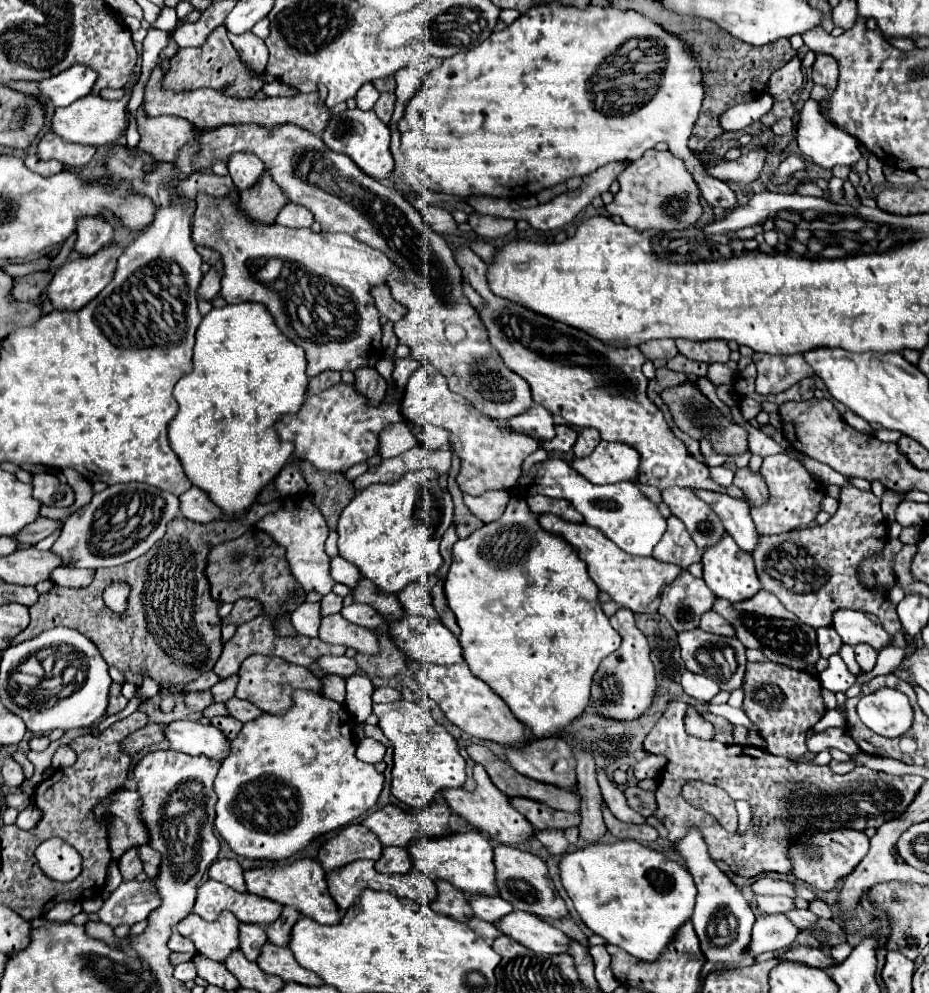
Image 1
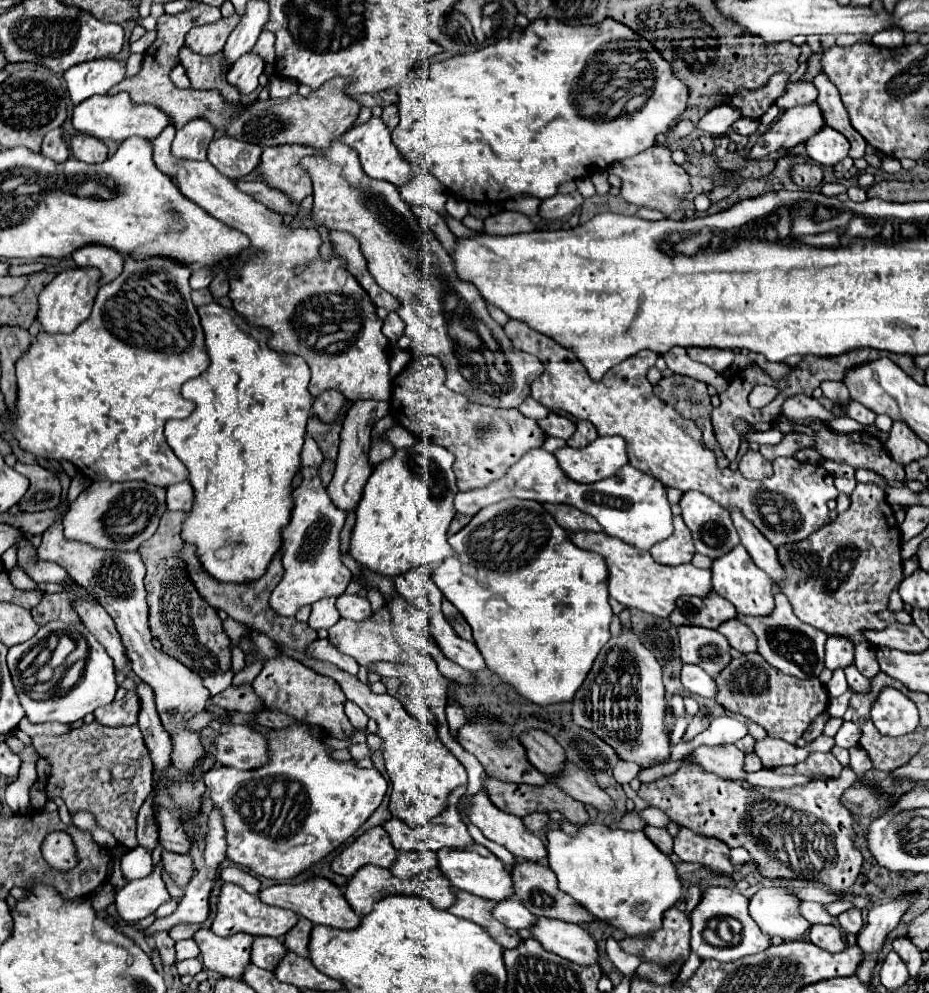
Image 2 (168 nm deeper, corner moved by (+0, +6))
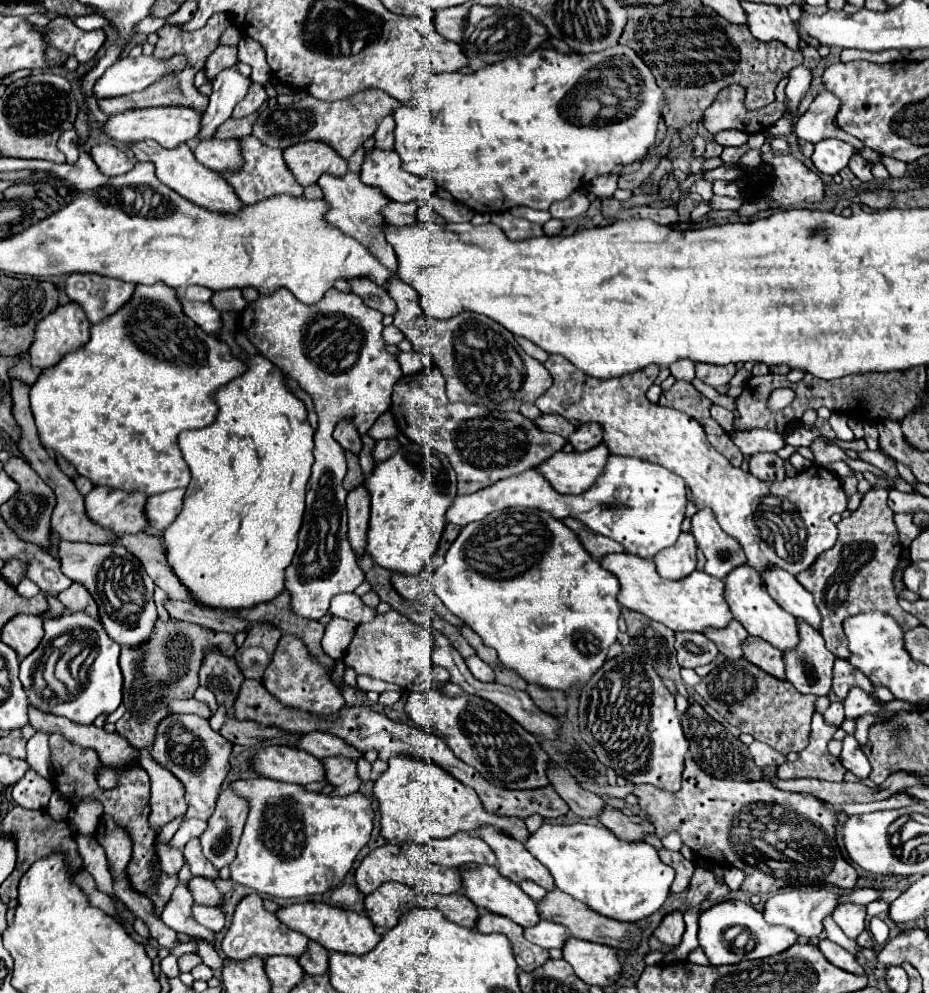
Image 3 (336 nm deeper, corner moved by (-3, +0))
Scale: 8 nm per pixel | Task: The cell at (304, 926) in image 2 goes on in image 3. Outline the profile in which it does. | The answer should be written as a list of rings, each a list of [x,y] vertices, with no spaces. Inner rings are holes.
[[[309,943],[309,953],[305,953],[305,957],[301,957],[299,965],[305,969],[307,975],[315,977],[315,975],[323,975],[329,969],[329,953],[325,949],[321,949],[321,945],[313,945]]]

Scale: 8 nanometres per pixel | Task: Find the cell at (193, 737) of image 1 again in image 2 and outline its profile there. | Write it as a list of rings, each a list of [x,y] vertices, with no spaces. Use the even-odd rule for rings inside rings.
[[[222,725],[220,731],[204,727],[198,731],[202,747],[218,763],[236,769],[254,769],[266,761],[266,739],[246,725]]]

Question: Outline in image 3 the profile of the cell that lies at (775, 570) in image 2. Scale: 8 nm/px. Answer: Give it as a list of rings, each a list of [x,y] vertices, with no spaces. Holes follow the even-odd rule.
[[[769,569],[769,573],[763,573],[763,583],[779,607],[791,613],[797,621],[803,621],[817,631],[821,629],[821,615],[813,603],[813,595],[809,595],[793,575],[781,569]]]

